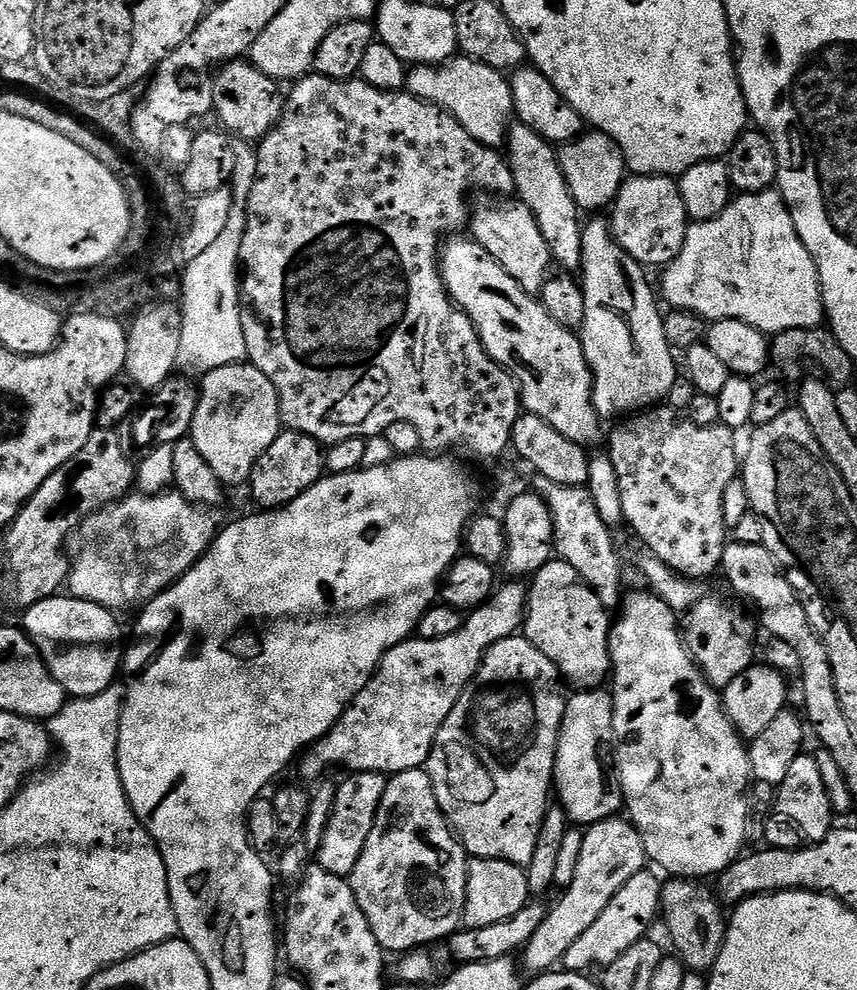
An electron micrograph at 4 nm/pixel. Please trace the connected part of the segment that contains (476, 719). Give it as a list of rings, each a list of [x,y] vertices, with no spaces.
[[[517,634],[498,642],[485,654],[476,677],[458,698],[454,710],[450,710],[450,718],[442,722],[426,771],[434,782],[438,806],[469,857],[500,859],[521,866],[527,866],[530,858],[534,858],[538,830],[548,813],[548,792],[550,796],[554,788],[556,747],[566,703],[563,687],[554,662],[532,645],[527,636]]]

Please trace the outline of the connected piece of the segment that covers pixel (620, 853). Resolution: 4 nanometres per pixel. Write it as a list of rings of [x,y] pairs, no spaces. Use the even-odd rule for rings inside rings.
[[[615,815],[597,824],[587,825],[582,838],[582,854],[578,854],[578,870],[574,870],[574,882],[570,882],[570,886],[559,893],[560,901],[557,902],[556,908],[555,904],[549,907],[542,926],[538,926],[534,938],[530,938],[530,942],[522,949],[522,968],[525,973],[543,974],[553,971],[563,961],[566,950],[570,950],[570,946],[574,946],[574,942],[578,942],[578,938],[582,938],[586,930],[590,930],[590,925],[598,919],[598,914],[602,914],[602,910],[610,906],[610,898],[614,898],[614,894],[618,894],[618,890],[622,890],[622,886],[626,886],[626,882],[630,882],[634,874],[645,871],[646,857],[642,838],[631,819],[620,819],[619,815]]]

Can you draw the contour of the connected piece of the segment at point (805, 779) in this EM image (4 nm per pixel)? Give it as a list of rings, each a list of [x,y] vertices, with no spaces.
[[[801,754],[794,758],[786,778],[775,789],[776,801],[772,804],[772,817],[764,824],[764,836],[773,848],[808,848],[822,842],[834,827],[834,813],[830,798],[826,798],[826,785],[818,771],[815,755]]]

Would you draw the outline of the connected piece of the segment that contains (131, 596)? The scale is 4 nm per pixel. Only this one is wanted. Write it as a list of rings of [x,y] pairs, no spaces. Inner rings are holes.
[[[177,490],[162,491],[156,495],[141,495],[129,494],[123,500],[117,500],[115,504],[107,508],[99,508],[93,516],[87,516],[84,523],[78,529],[78,537],[80,536],[80,549],[76,552],[76,557],[73,555],[70,560],[68,570],[68,578],[66,588],[72,596],[85,600],[86,602],[98,603],[103,607],[111,610],[119,610],[118,608],[132,608],[143,606],[149,600],[153,600],[159,592],[165,592],[174,581],[180,579],[193,568],[196,563],[204,557],[204,551],[212,545],[218,531],[218,523],[216,524],[215,511],[209,510],[207,507],[200,507],[197,504],[192,504],[183,494]]]

